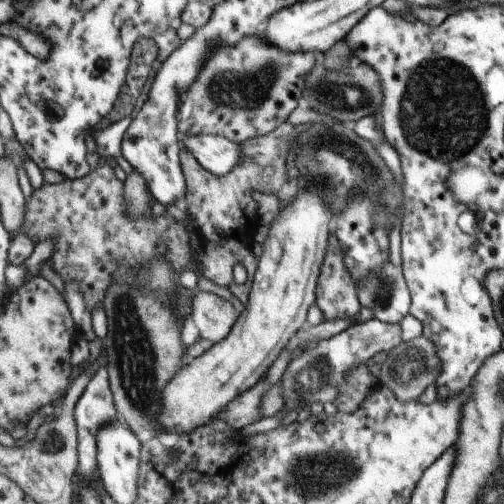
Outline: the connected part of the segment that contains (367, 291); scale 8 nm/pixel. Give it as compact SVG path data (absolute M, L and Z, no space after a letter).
M388 260L377 271L371 271L367 277L356 282L356 295L361 307L371 311L373 319L382 323L399 323L408 313L410 307L410 294L399 265L391 264Z

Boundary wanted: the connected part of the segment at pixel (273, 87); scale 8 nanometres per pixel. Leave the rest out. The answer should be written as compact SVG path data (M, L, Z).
M261 32L245 37L236 47L218 47L206 61L200 77L185 95L182 96L178 112L180 136L219 135L244 144L253 137L269 134L286 123L291 112L299 106L299 98L304 96L305 83L315 68L313 52L286 53L264 40Z

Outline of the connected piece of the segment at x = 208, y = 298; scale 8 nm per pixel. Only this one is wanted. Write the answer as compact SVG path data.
M196 292L191 318L203 341L211 340L211 344L215 344L215 342L225 340L233 330L238 317L239 314L235 310L235 306L229 300L217 296L217 294Z

